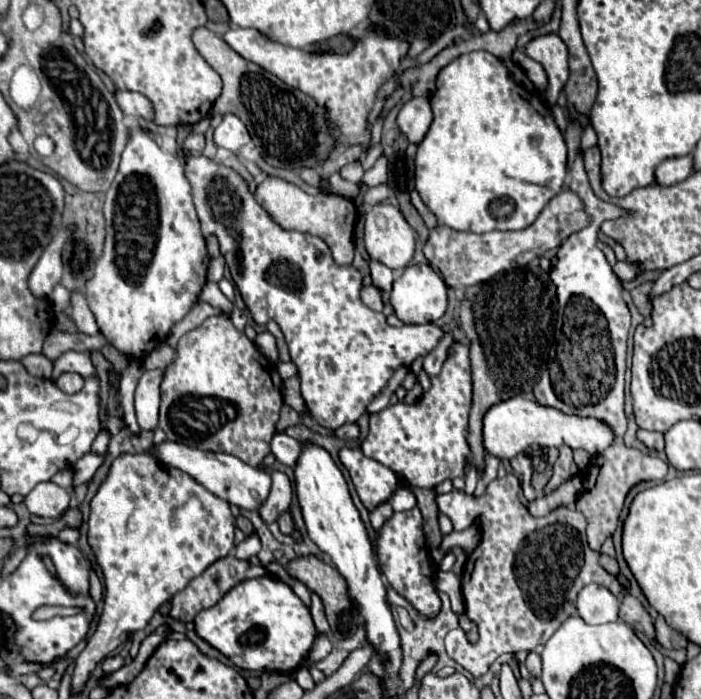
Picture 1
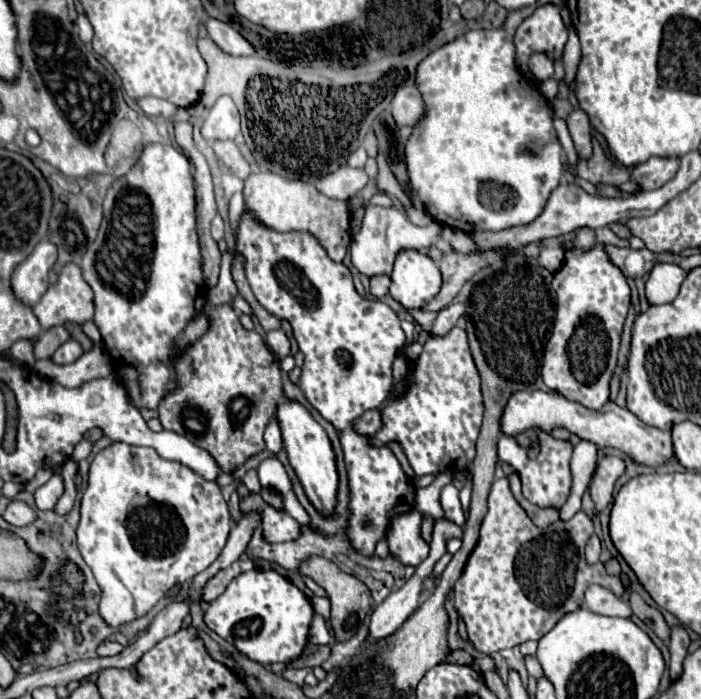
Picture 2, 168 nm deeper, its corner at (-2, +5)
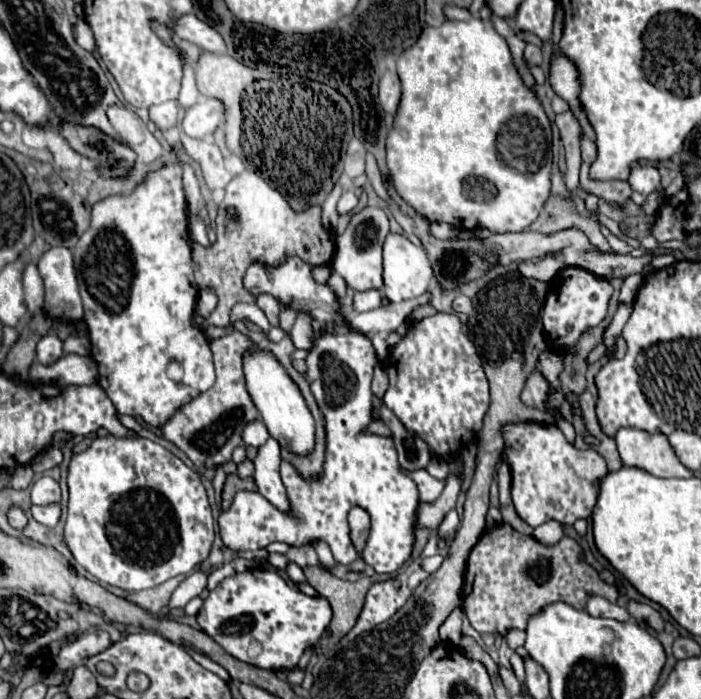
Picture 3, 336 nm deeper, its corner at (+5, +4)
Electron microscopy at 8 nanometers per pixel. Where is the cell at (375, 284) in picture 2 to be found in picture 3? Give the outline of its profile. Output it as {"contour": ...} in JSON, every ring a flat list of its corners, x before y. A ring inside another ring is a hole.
{"contour":[[375,289,355,293,355,297,353,297,353,307,357,311,371,311,371,309,377,309,379,305,381,305,381,293]]}

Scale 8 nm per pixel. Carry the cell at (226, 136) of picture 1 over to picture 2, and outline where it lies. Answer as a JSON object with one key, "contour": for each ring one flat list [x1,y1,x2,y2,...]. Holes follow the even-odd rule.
{"contour":[[230,96,218,98,202,122,202,136,208,142,234,140,240,134,240,114]]}

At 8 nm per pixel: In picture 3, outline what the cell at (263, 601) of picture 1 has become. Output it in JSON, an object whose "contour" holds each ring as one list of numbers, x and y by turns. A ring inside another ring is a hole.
{"contour":[[261,569,235,573,233,577,223,579,209,593,209,597,203,601,203,607,197,613,199,627,211,639,215,639,227,653,231,653,239,661,251,663,251,665,261,667,261,669,271,669,271,671,295,669,299,659,301,659,301,655,303,655,303,651,317,645,317,641,325,633,329,621,331,621,331,605,329,605,329,601,323,595,309,597,309,595,301,593,297,587,287,585,285,579,281,575,277,575,275,571,261,571],[251,641,259,641,261,647,263,647,261,655,257,655,253,659,249,659,249,653,247,653]]}

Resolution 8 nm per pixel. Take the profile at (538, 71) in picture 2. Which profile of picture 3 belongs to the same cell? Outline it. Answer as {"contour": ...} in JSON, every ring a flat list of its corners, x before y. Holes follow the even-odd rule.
{"contour":[[527,43,525,45,525,59,529,65,541,65,541,47]]}

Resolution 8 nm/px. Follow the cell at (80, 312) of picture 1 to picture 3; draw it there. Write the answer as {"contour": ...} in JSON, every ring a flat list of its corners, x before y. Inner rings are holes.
{"contour":[[55,247,39,257,37,269,45,283,45,313,53,319,81,321,83,305,77,287,73,253,67,247]]}

